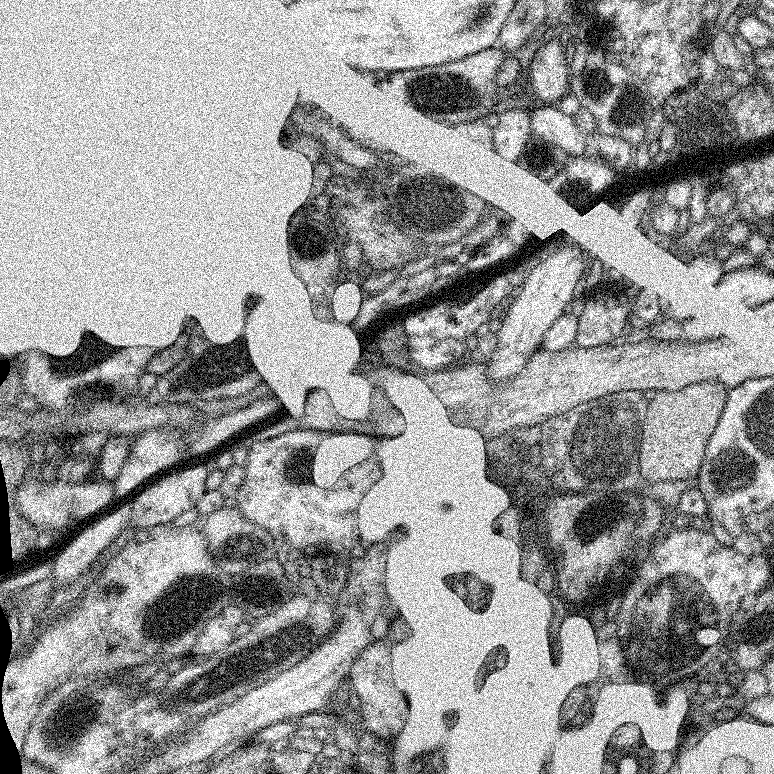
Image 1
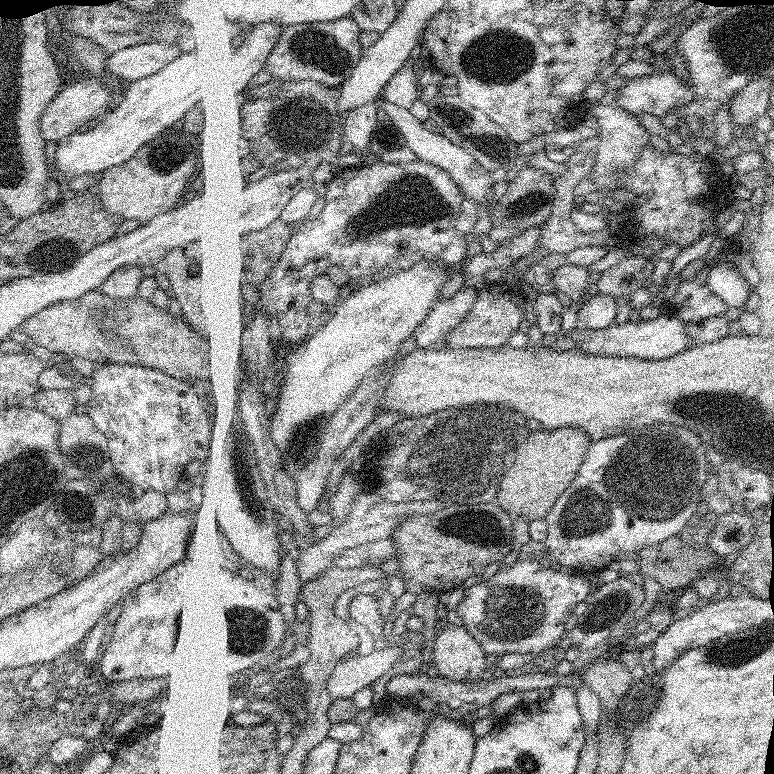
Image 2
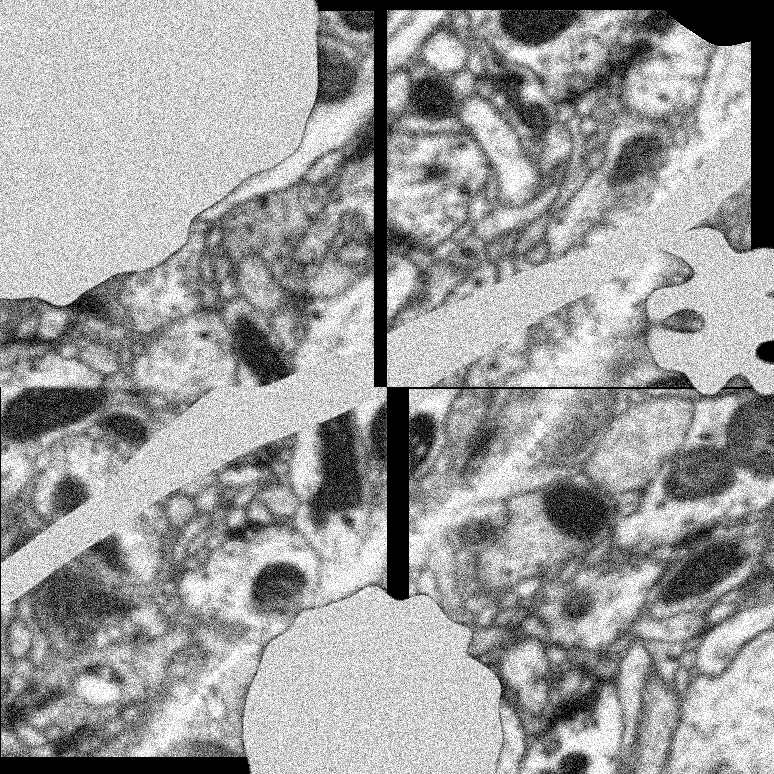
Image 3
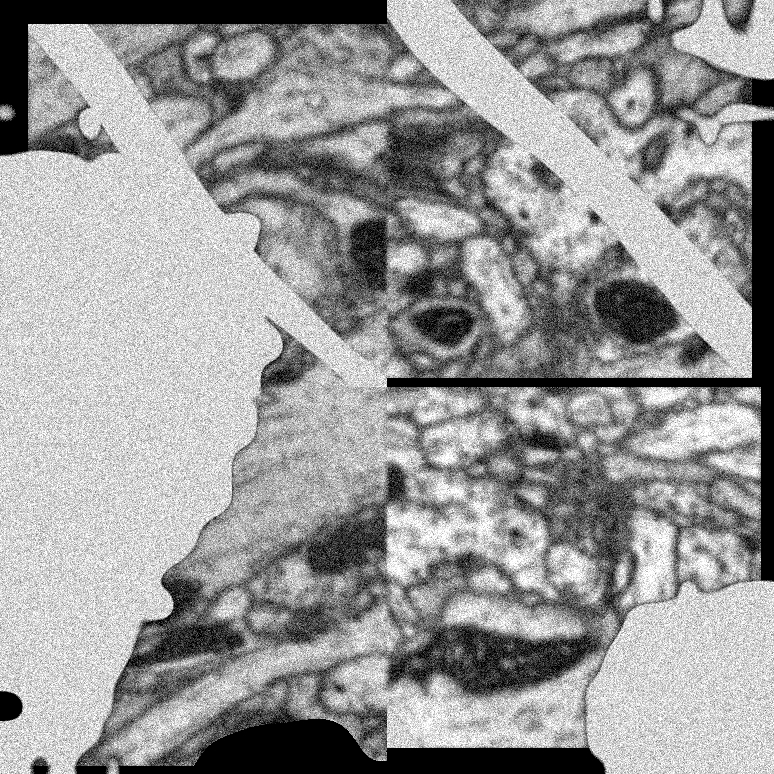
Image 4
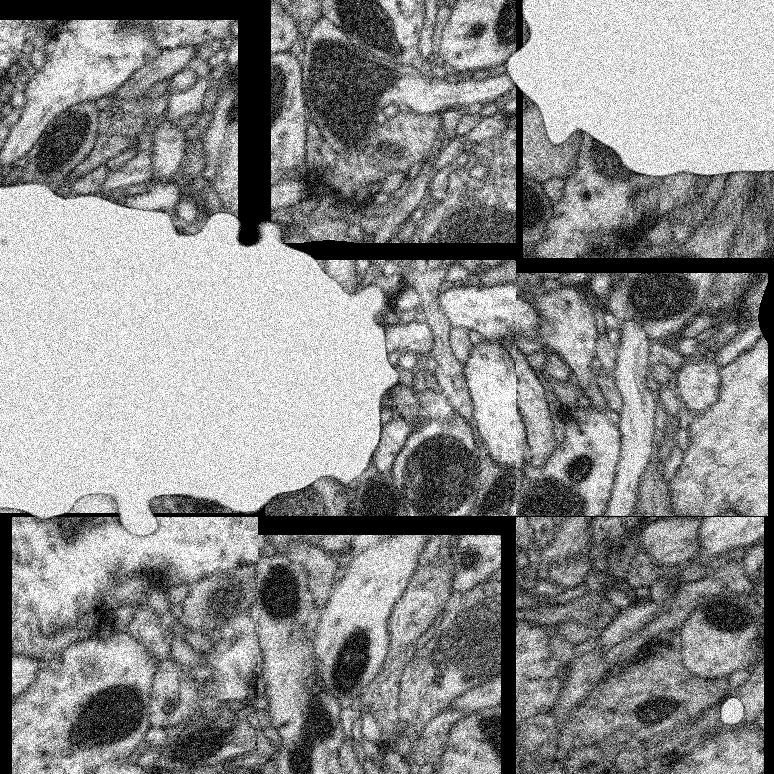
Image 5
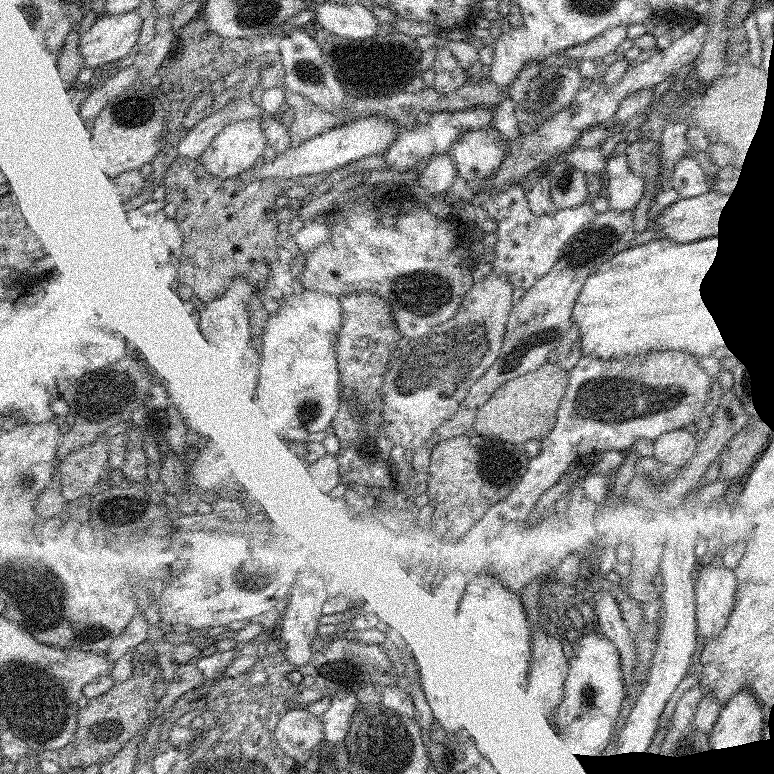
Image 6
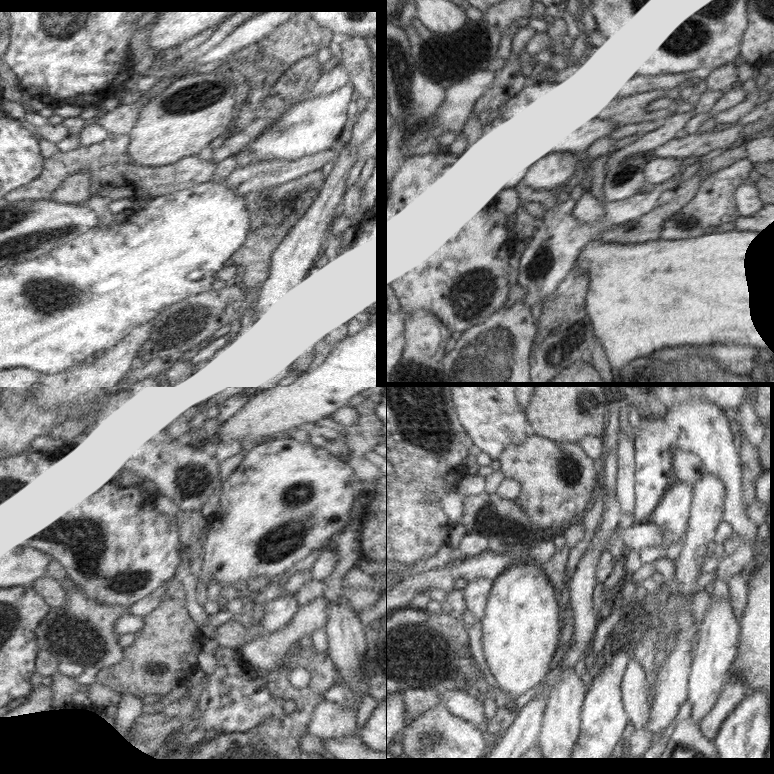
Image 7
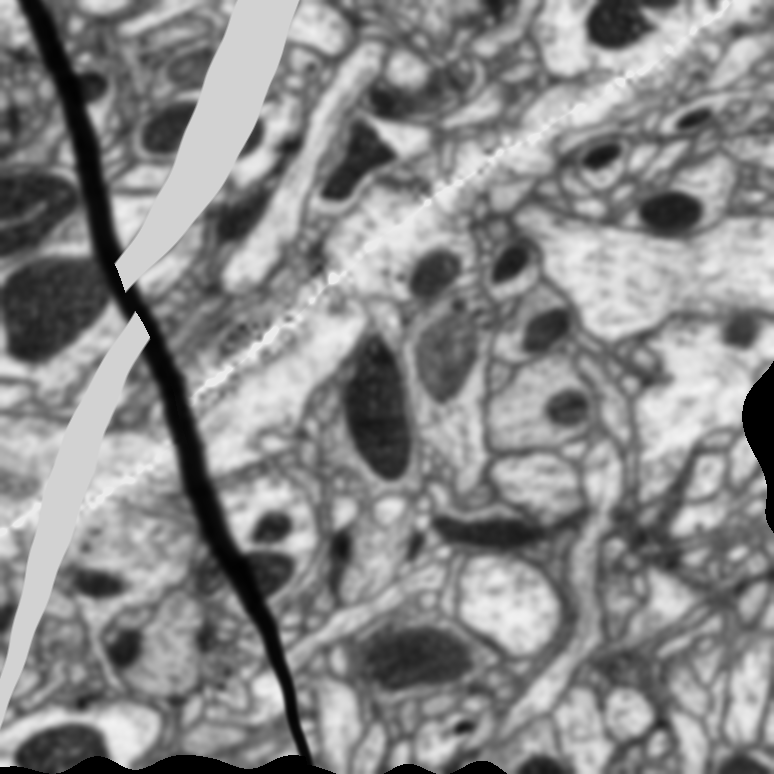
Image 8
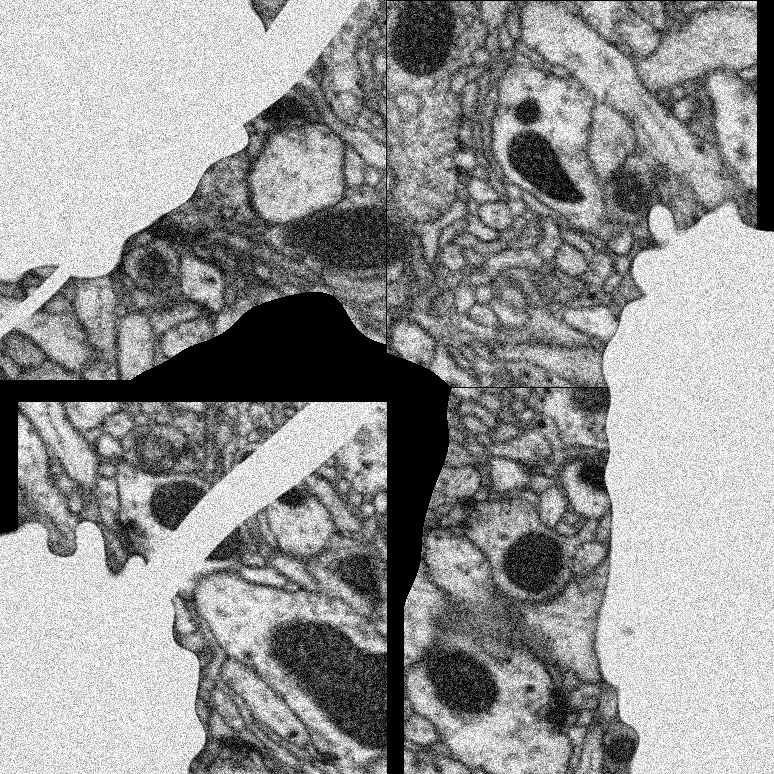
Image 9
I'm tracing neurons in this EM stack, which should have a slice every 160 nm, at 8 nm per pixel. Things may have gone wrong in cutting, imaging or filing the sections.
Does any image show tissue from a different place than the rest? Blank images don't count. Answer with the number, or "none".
4

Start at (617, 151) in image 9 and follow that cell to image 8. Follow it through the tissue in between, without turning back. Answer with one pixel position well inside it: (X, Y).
(111, 465)

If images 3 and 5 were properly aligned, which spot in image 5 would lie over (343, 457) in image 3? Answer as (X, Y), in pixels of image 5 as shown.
(313, 687)

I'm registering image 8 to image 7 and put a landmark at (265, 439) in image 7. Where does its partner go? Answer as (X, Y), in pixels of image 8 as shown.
(230, 472)

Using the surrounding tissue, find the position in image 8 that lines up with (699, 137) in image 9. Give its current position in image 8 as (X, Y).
(112, 526)

